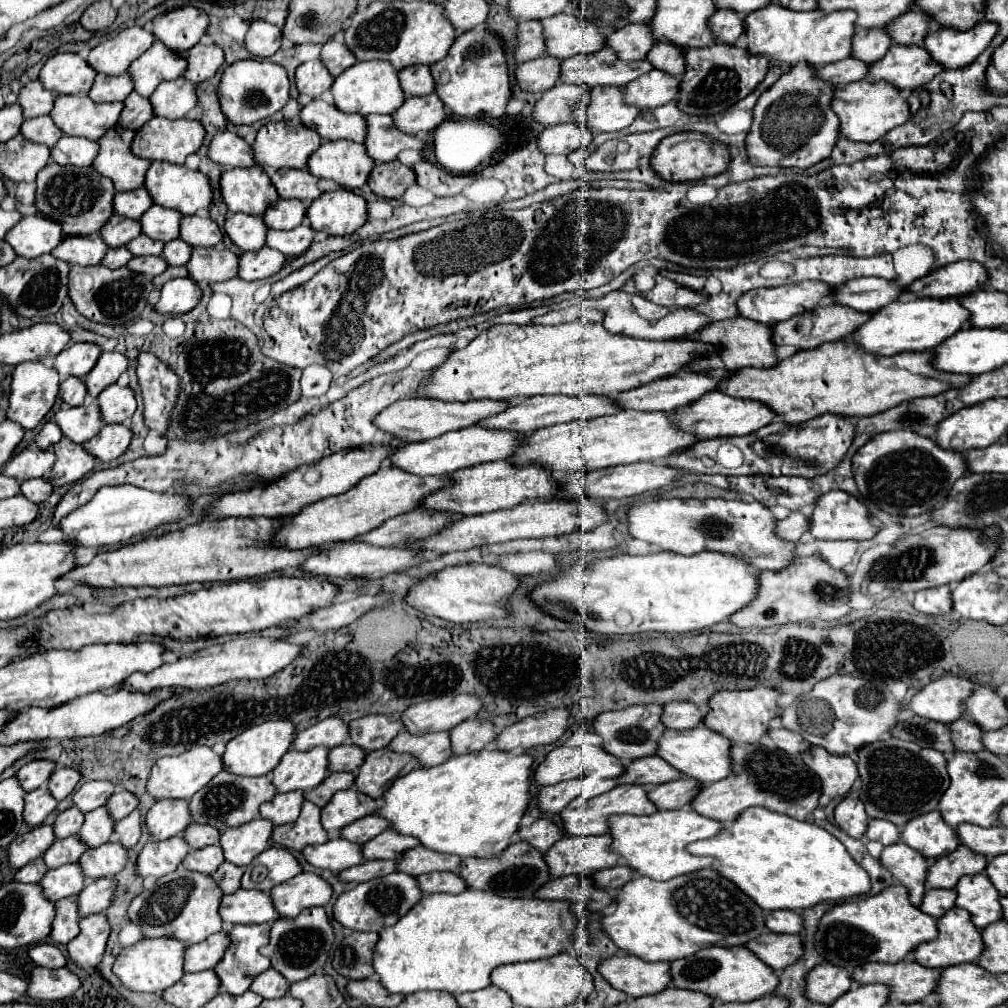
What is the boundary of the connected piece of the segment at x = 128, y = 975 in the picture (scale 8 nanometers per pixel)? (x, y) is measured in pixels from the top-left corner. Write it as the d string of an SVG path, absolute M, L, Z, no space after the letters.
M141 939L135 945L123 949L113 963L113 973L119 977L121 985L129 991L137 993L159 993L177 979L181 979L181 955L185 953L185 945L177 943L177 939Z

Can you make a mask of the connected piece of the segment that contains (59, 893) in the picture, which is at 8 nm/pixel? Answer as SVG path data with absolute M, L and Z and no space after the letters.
M69 863L47 871L39 885L43 889L45 899L55 903L63 897L77 895L77 891L85 887L85 877L81 877L81 867L77 867L77 863Z

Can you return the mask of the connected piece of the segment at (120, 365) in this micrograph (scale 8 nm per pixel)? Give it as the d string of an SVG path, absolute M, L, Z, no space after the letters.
M111 351L111 353L101 353L97 359L97 365L85 375L85 387L89 397L97 397L105 387L113 385L119 375L127 369L129 359L123 353Z

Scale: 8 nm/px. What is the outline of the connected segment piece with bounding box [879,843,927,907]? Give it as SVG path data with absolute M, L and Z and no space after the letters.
M895 843L883 847L879 863L893 875L897 883L907 889L911 905L919 907L925 893L927 859L923 855L917 855L917 851L913 851L911 847L905 847L905 843Z

